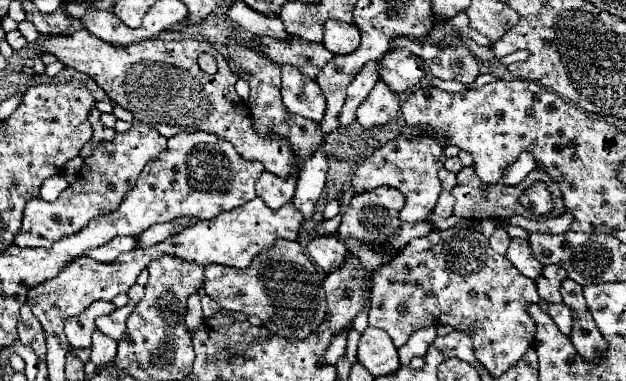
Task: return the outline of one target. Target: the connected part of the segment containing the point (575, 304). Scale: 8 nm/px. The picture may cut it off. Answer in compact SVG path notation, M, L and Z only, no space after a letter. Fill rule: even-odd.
M566 278L562 282L562 296L564 296L564 304L570 308L572 312L572 332L570 332L570 340L574 344L574 348L580 352L580 356L584 356L586 360L598 358L604 350L604 338L600 336L592 314L588 310L588 304L582 296L582 286L576 284L574 280Z

